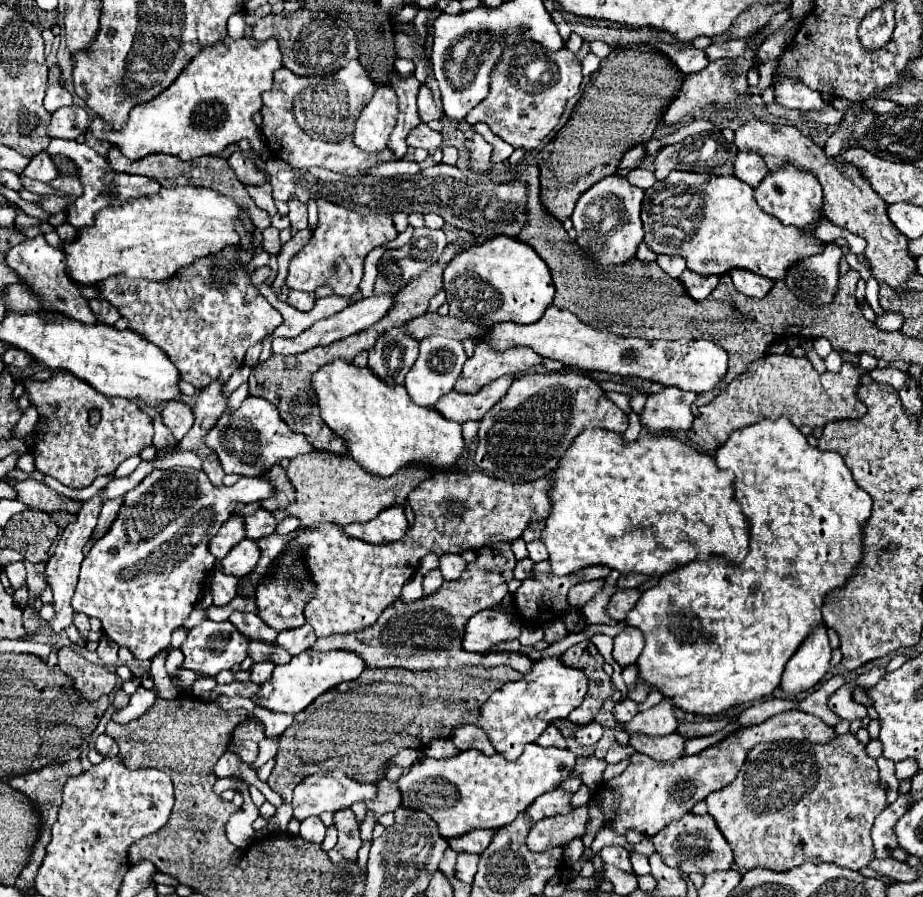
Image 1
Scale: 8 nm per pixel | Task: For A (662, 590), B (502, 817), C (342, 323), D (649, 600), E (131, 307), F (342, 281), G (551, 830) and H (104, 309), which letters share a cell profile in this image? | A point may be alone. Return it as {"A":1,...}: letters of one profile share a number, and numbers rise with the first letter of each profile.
{"A":1,"B":2,"C":3,"D":1,"E":4,"F":5,"G":6,"H":7}

